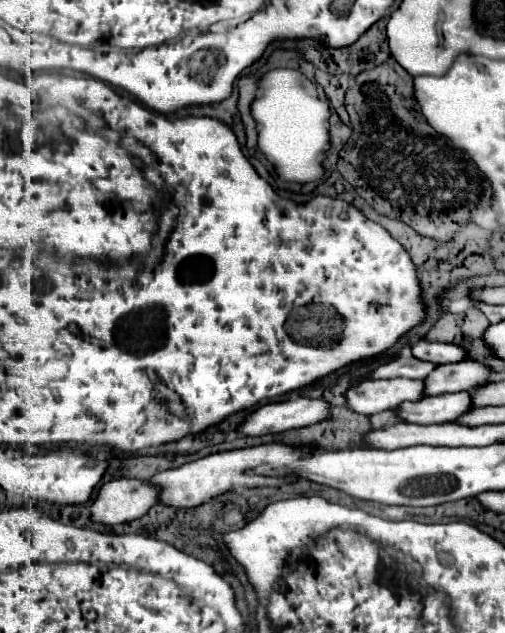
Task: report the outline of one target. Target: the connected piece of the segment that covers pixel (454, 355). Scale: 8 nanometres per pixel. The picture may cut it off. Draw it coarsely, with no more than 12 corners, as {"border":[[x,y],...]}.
{"border":[[420,340],[412,354],[434,364],[468,360],[468,350],[446,342]]}

